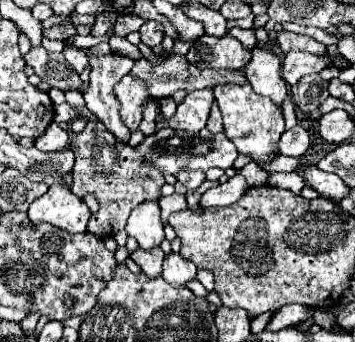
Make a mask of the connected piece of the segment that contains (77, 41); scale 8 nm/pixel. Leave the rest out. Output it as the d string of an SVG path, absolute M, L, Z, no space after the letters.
M76 34L74 37L70 37L70 39L68 39L67 41L69 43L72 43L72 45L75 47L90 49L91 47L96 46L101 42L107 42L109 37L109 34L98 37L93 35L81 36Z

